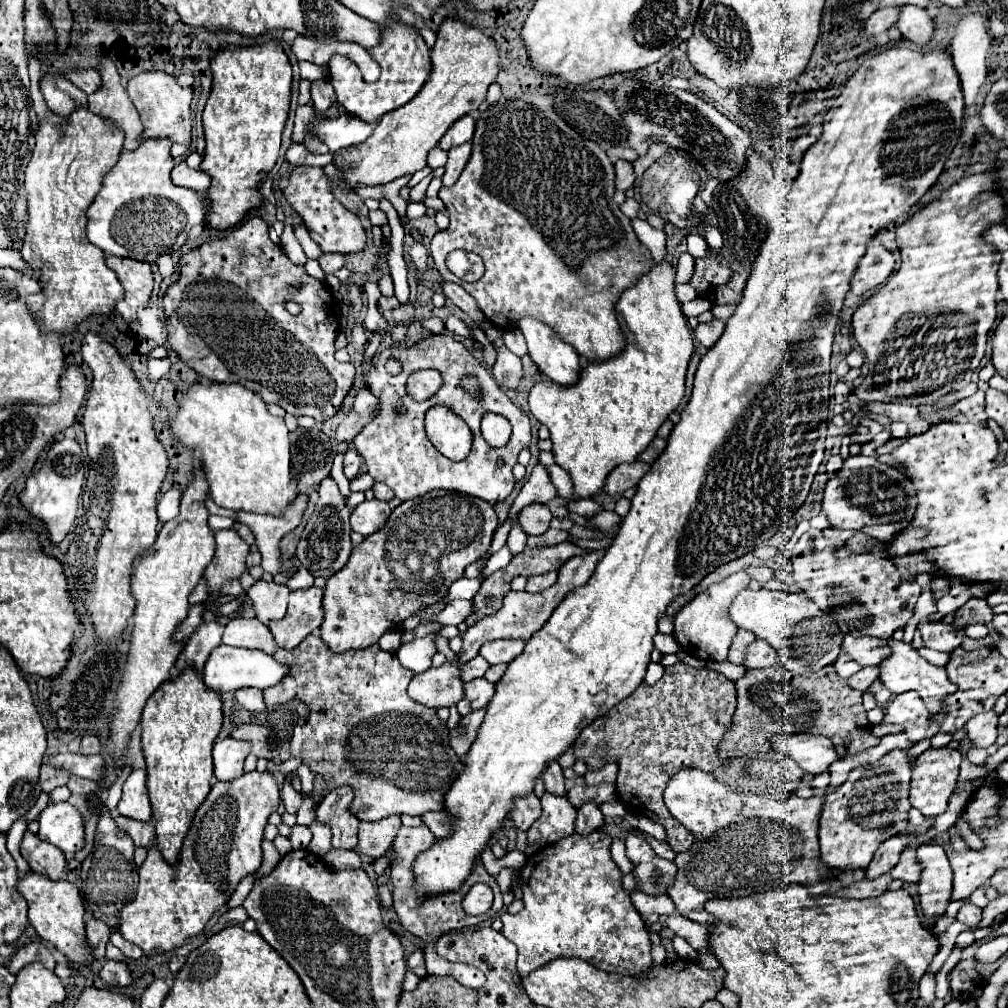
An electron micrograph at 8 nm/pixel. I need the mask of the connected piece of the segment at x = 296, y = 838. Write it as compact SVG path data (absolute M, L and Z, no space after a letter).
M291 826L291 834L289 834L289 842L293 844L295 850L299 848L307 848L307 844L311 842L311 830L307 826Z

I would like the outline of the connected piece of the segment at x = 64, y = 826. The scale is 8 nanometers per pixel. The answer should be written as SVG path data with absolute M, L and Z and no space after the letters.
M51 802L39 814L39 838L55 844L65 854L75 854L83 848L83 818L69 802Z

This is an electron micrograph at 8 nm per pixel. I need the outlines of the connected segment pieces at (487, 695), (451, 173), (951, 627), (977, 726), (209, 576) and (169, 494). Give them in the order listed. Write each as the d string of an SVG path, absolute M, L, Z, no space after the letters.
M475 678L471 682L465 682L463 690L465 690L465 696L471 700L473 710L487 706L495 694L495 686L491 682L487 682L485 678Z
M471 142L455 146L449 150L449 160L445 164L445 176L441 178L443 186L453 186L457 182L459 174L463 172L463 168L469 160L469 154L471 154Z
M923 622L923 624L919 624L919 628L921 628L923 644L927 648L939 650L939 652L951 652L965 638L965 634L961 634L961 626L955 626L955 624Z
M989 710L989 712L981 712L981 714L973 716L965 724L965 732L967 732L969 742L975 748L987 748L987 746L995 744L995 738L997 738L997 714L993 710Z
M233 528L217 530L215 542L217 542L215 556L205 570L205 580L209 582L211 592L219 590L223 582L241 576L247 570L245 556L249 554L249 546Z
M167 490L159 504L157 504L157 512L159 512L159 520L161 522L169 522L179 514L179 502L181 502L181 492L179 490Z

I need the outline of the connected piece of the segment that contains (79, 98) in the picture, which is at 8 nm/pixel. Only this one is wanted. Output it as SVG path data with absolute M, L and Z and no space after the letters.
M45 72L41 76L39 90L41 90L49 110L61 110L61 114L69 114L69 110L73 110L73 106L77 106L77 102L81 102L81 106L87 106L87 102L85 102L87 96L81 90L77 90L77 86L73 86L63 74Z

